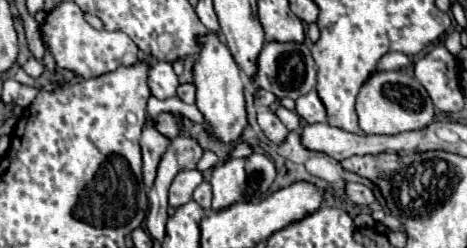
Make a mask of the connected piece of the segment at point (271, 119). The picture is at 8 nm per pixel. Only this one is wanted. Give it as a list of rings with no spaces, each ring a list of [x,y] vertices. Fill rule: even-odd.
[[[262,108],[258,112],[258,124],[260,124],[262,132],[266,134],[266,138],[272,140],[274,144],[282,144],[286,140],[286,136],[290,134],[288,128],[280,122],[280,118],[268,108]]]

